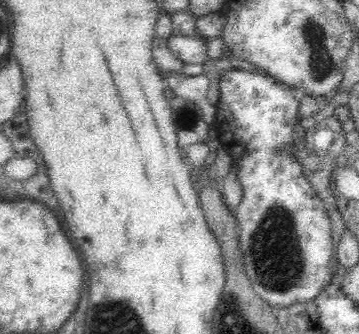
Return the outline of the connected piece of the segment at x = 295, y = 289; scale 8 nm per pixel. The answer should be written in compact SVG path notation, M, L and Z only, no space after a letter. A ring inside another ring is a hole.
M236 67L227 68L220 78L221 96L213 124L221 148L231 155L231 166L243 191L234 215L240 229L239 248L243 251L245 272L253 290L271 307L313 300L330 282L329 264L335 246L324 202L305 176L302 162L294 156L293 133L301 120L299 105L303 92L284 83L277 84L271 75L265 77Z

